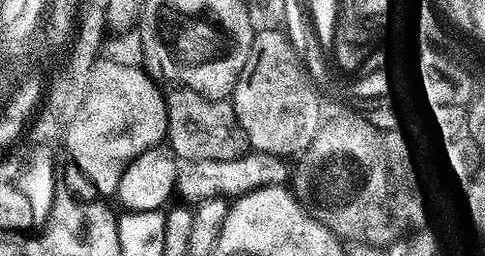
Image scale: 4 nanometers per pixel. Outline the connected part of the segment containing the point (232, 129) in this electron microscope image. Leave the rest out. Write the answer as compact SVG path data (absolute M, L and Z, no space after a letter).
M176 87L173 90L173 93L169 92L166 97L168 104L166 141L171 152L181 162L203 163L239 157L242 152L242 137L240 124L236 121L236 113L232 110L231 100L215 101L183 87Z

